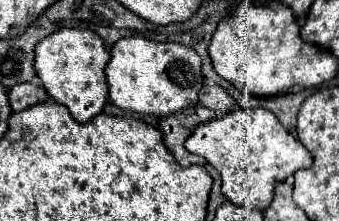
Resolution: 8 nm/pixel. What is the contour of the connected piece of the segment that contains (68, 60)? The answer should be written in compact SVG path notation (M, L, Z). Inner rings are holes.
M62 28L38 42L34 54L34 68L46 92L58 104L64 104L78 122L92 120L102 112L108 98L104 66L110 54L98 34L84 28Z

